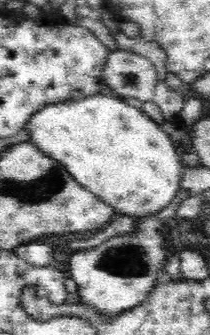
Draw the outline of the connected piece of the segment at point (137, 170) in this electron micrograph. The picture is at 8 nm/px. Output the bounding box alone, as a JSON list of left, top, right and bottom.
[24,94,184,218]

